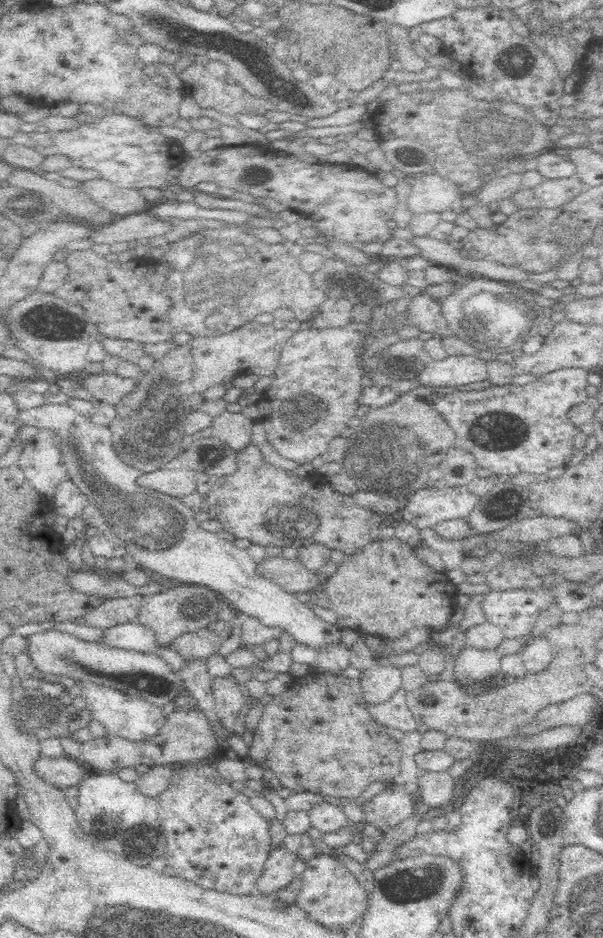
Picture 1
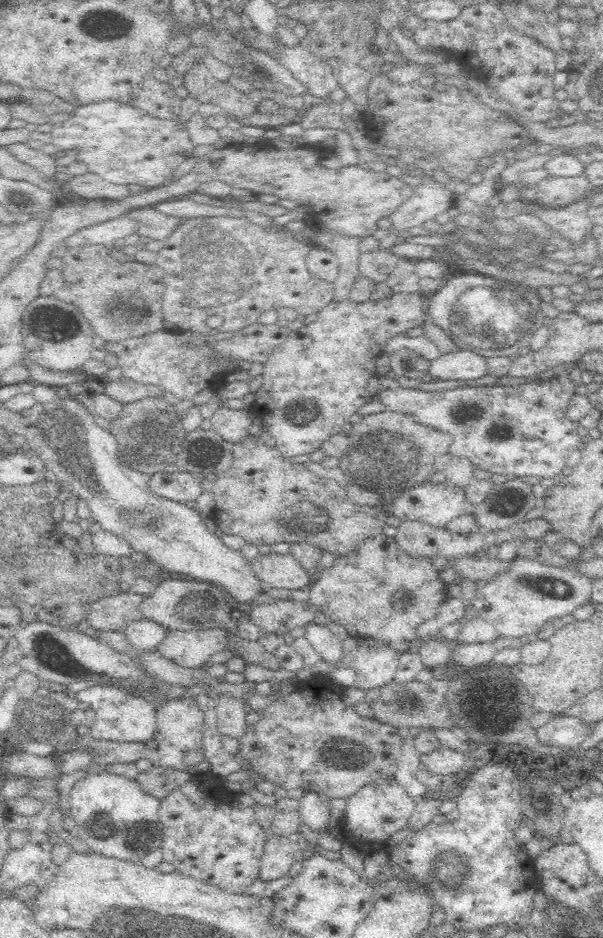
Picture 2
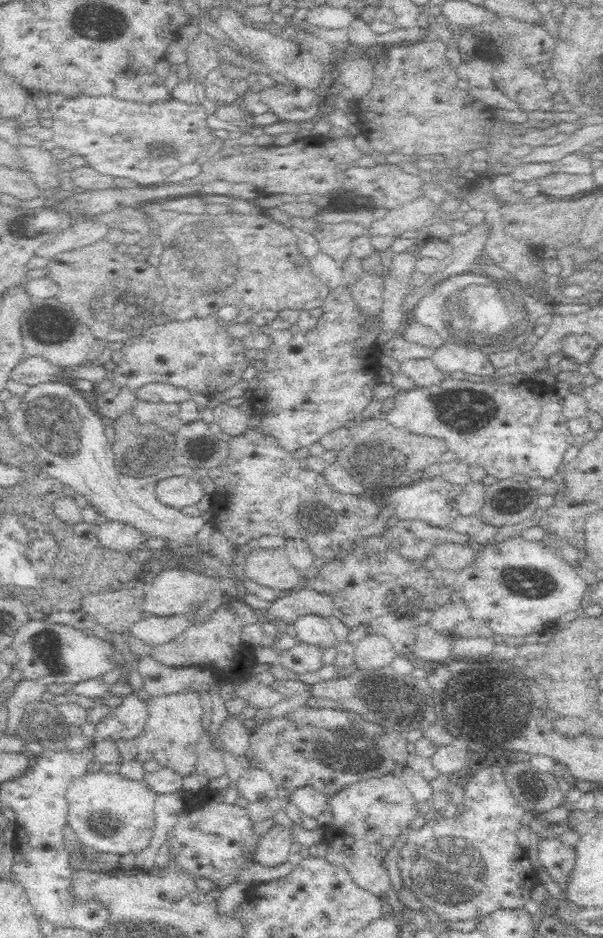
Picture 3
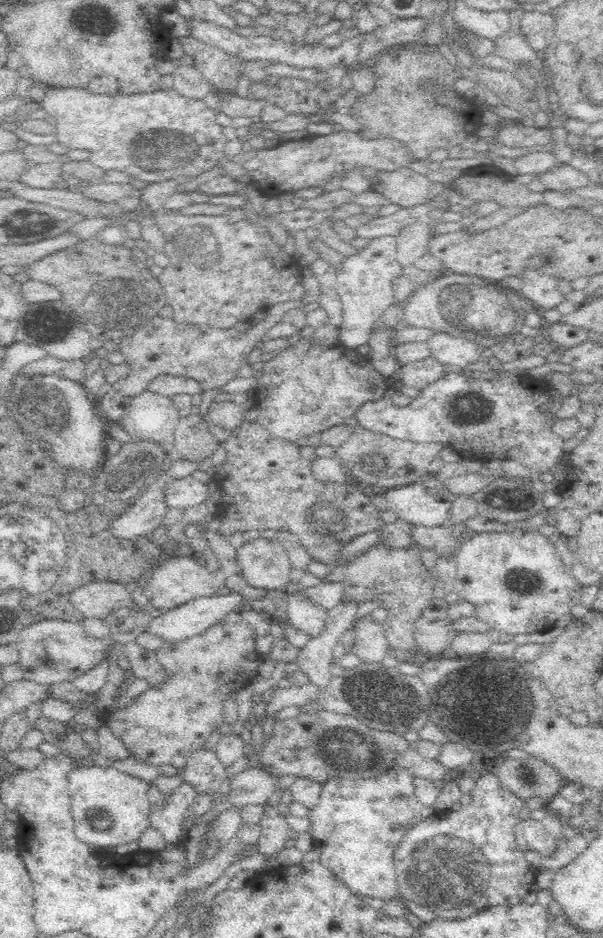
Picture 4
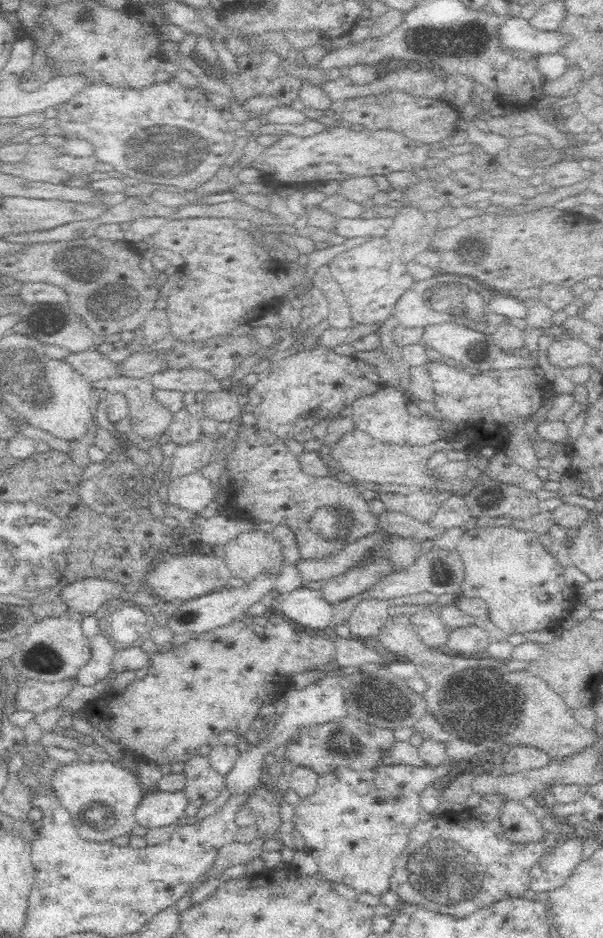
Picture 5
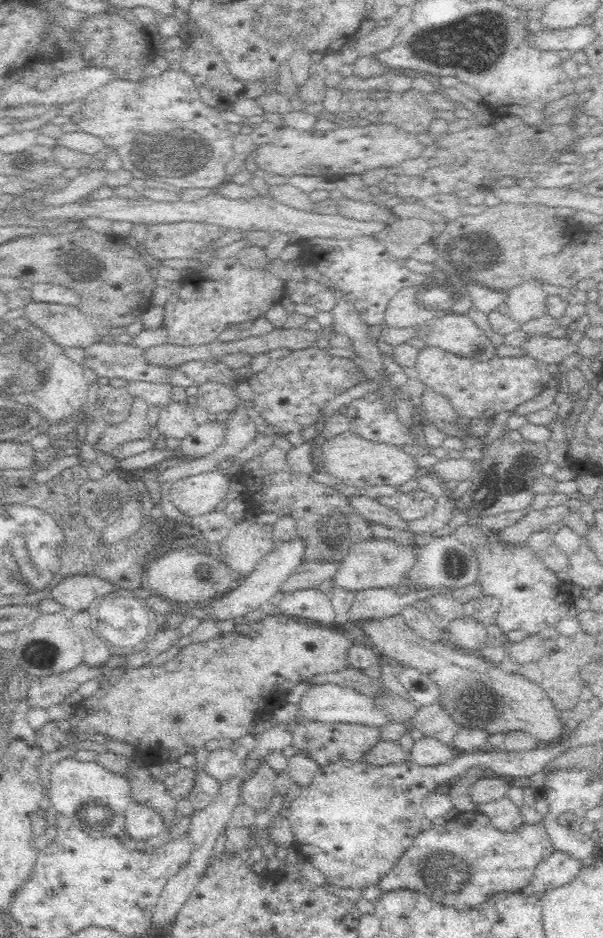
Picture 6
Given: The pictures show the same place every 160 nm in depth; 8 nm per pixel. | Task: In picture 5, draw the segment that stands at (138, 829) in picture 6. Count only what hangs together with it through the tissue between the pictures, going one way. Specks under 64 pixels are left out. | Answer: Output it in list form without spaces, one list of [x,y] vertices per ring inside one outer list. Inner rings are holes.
[[[154,790],[144,794],[133,816],[136,824],[147,830],[168,826],[185,816],[184,809],[188,803],[190,803],[189,798],[184,790],[178,790],[178,792]]]

